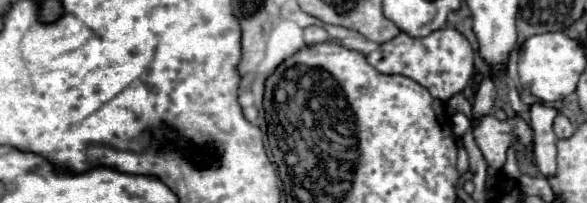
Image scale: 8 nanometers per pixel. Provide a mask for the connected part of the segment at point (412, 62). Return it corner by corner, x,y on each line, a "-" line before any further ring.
440,28
424,38
410,38
408,34
398,34
390,42
380,44
366,58
378,72
408,76
428,88
428,92
442,102
448,102
454,94
460,94
474,74
472,46
460,32
452,28

